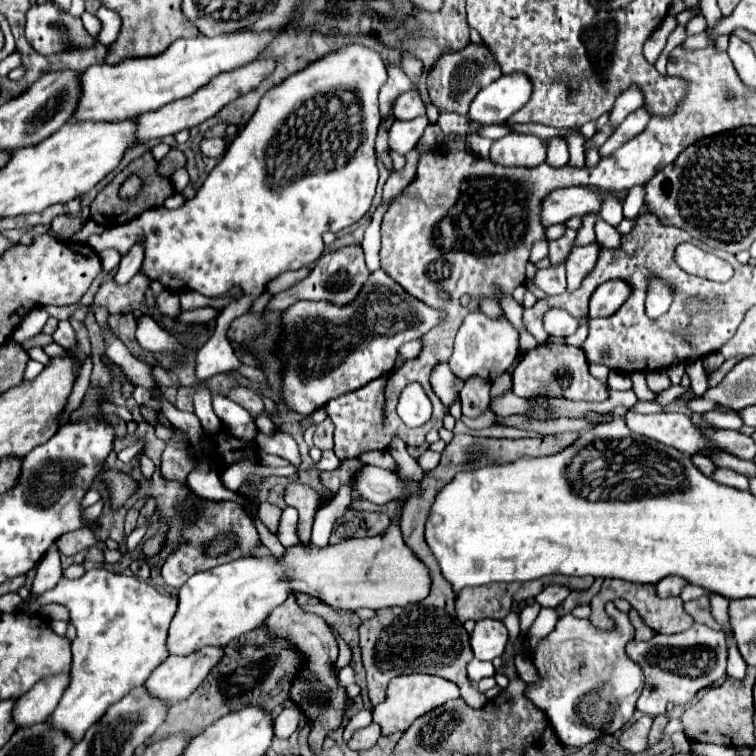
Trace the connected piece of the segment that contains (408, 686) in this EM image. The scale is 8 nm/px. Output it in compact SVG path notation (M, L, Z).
M412 674L412 676L398 676L390 682L386 690L386 700L374 708L374 722L382 728L382 736L390 736L394 732L404 732L416 718L424 716L426 712L442 706L448 700L460 696L460 688L444 678L426 676L426 674Z

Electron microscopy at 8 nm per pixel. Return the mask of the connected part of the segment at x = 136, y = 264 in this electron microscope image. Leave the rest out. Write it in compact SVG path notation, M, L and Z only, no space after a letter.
M136 242L120 260L120 266L118 266L118 274L116 274L116 282L118 284L126 284L142 266L142 260L144 260L144 242Z

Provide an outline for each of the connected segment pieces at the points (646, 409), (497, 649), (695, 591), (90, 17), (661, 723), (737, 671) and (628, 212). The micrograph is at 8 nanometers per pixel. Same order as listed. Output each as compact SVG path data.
M638 401L631 410L642 414L660 413L664 411L663 407L655 402L642 401Z
M478 620L470 634L470 644L478 660L494 660L502 656L508 642L508 630L500 620Z
M686 585L683 590L680 593L680 597L682 601L688 602L690 600L696 599L701 597L704 594L707 594L706 590L704 588L700 588L699 586L694 586L694 585Z
M82 14L82 24L90 36L96 36L100 32L100 20L94 14Z
M656 716L656 718L654 718L652 728L650 728L650 734L648 734L648 746L656 744L656 742L662 738L662 732L664 732L666 722L668 722L668 718L666 718L666 716Z
M730 644L730 650L728 650L728 676L736 678L736 680L742 680L744 674L746 674L746 662L742 660L736 644Z
M636 186L628 192L628 198L624 202L624 218L632 220L640 214L642 210L642 186Z

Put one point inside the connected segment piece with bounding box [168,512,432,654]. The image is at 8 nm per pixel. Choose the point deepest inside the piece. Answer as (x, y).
(217, 606)

